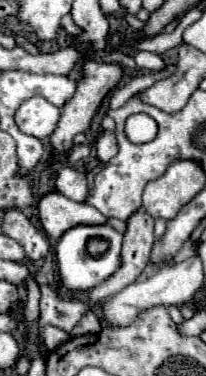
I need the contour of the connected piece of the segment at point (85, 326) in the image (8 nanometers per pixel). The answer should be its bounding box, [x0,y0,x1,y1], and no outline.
[72,312,100,336]

